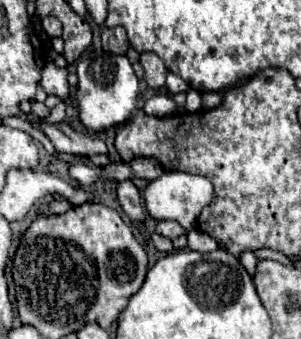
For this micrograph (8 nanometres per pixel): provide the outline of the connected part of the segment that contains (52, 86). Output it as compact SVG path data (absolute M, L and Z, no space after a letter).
M48 63L42 71L42 87L46 89L46 93L54 93L60 99L68 99L70 89L66 81L66 69L58 69L54 63Z

